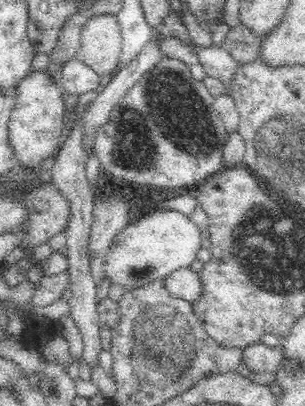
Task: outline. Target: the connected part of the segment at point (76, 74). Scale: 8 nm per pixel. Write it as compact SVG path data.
M75 57L67 61L58 72L56 83L64 94L80 96L88 91L94 91L100 83L98 76L91 67L78 61Z

